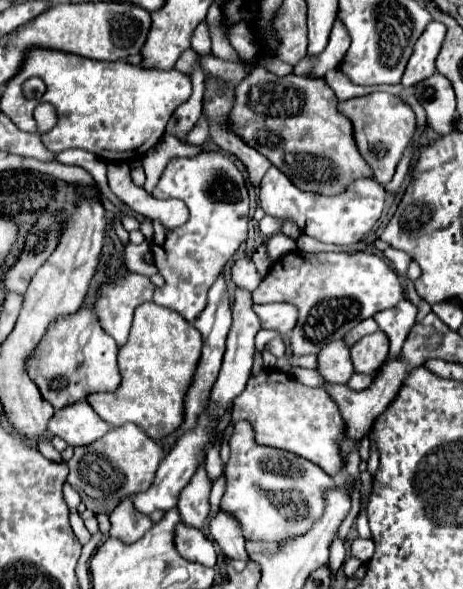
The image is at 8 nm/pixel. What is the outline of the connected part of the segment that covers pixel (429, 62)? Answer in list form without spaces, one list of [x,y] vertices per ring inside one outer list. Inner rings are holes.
[[[435,20],[425,28],[425,34],[421,34],[421,38],[417,40],[417,46],[413,48],[413,54],[401,78],[403,88],[413,88],[421,84],[425,78],[431,78],[435,74],[435,58],[439,54],[445,32],[447,32],[445,24]]]

